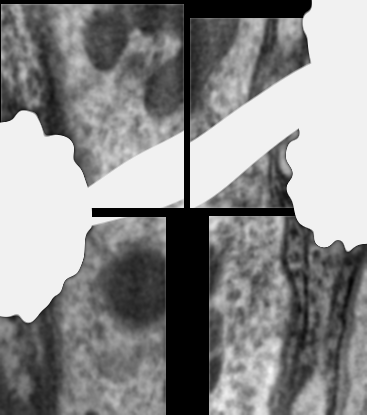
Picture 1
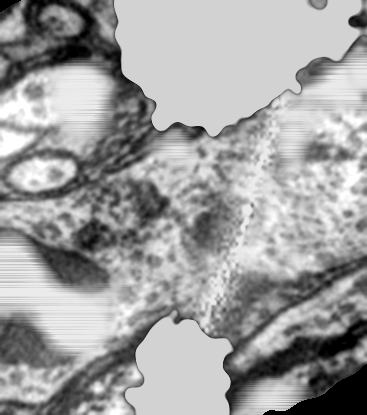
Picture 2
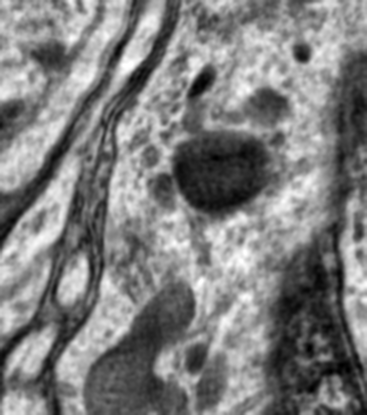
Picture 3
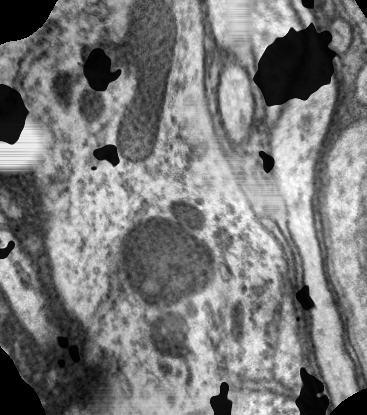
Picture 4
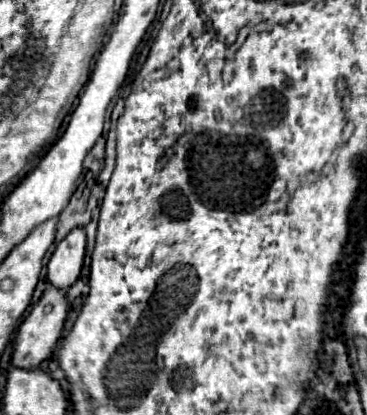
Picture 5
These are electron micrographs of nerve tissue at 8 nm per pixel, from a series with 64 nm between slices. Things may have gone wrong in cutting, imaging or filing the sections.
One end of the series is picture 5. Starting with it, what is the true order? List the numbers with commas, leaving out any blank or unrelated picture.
5, 4, 3, 1, 2

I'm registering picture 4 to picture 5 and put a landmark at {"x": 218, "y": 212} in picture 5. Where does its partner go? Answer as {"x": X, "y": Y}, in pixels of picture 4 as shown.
{"x": 147, "y": 219}

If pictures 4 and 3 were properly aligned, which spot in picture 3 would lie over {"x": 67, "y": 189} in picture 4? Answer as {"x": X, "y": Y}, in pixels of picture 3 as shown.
{"x": 260, "y": 290}

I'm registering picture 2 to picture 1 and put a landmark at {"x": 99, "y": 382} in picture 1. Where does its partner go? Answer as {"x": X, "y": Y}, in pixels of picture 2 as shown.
{"x": 345, "y": 227}

